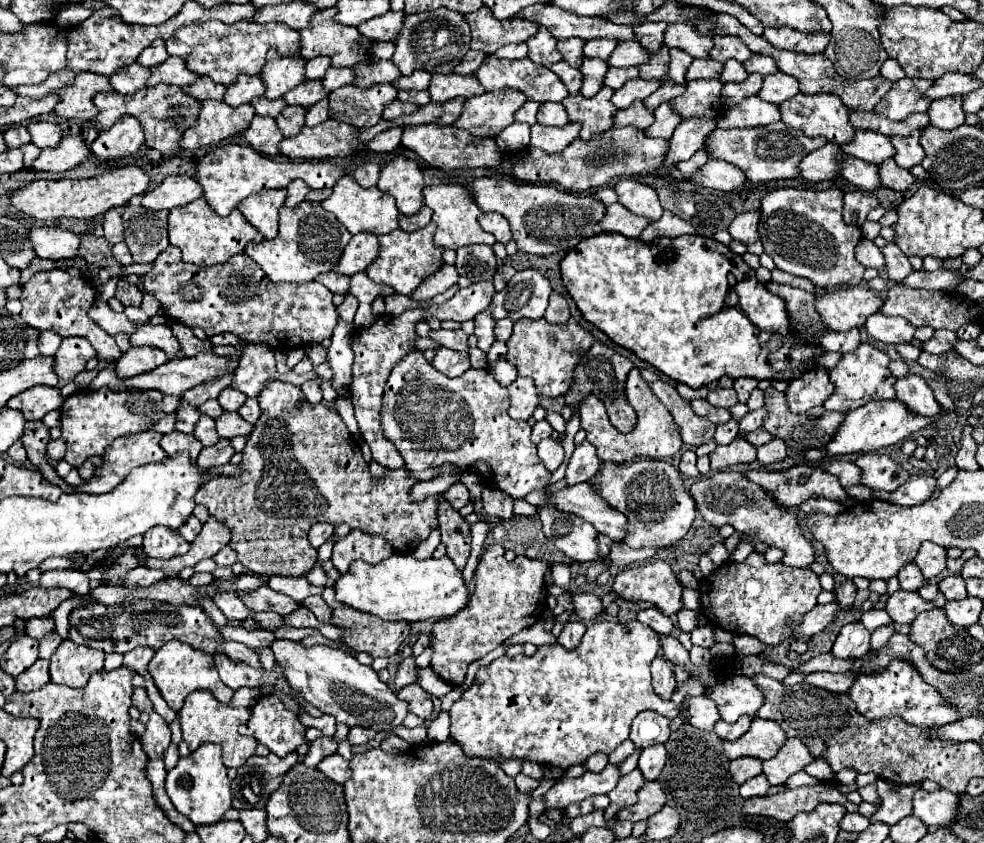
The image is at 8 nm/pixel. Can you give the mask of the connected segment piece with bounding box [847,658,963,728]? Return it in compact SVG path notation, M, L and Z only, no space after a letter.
M899 658L893 660L893 664L889 664L881 672L859 674L847 694L857 704L857 712L865 716L867 720L881 720L881 718L897 716L913 726L927 728L933 724L941 726L941 724L957 722L963 718L959 714L959 708L953 706L949 700L945 700L937 688L929 686L911 662L899 660Z

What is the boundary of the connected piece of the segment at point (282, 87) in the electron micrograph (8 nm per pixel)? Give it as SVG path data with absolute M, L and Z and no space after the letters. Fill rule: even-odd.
M269 48L265 68L261 70L267 86L265 98L281 98L285 92L305 82L305 64L307 60L303 56L281 56L275 48Z

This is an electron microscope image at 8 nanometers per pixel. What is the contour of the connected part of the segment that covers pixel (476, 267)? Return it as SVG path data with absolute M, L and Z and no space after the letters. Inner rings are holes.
M477 244L477 246L465 246L457 250L457 262L455 268L461 276L469 276L475 282L481 280L493 280L497 264L495 254L489 246Z

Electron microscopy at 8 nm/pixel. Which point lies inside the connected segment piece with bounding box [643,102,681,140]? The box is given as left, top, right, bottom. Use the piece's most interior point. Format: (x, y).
(665, 122)

